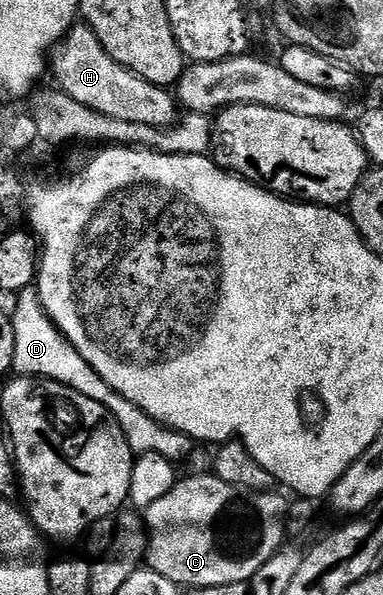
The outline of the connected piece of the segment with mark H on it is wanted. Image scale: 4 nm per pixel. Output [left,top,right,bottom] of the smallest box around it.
[50,25,178,127]

